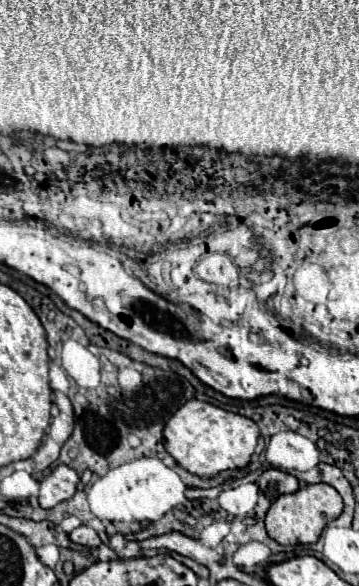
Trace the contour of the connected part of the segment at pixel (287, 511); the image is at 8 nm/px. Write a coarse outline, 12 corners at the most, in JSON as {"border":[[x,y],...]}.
{"border":[[330,484],[278,496],[266,530],[276,542],[312,544],[342,512]]}

